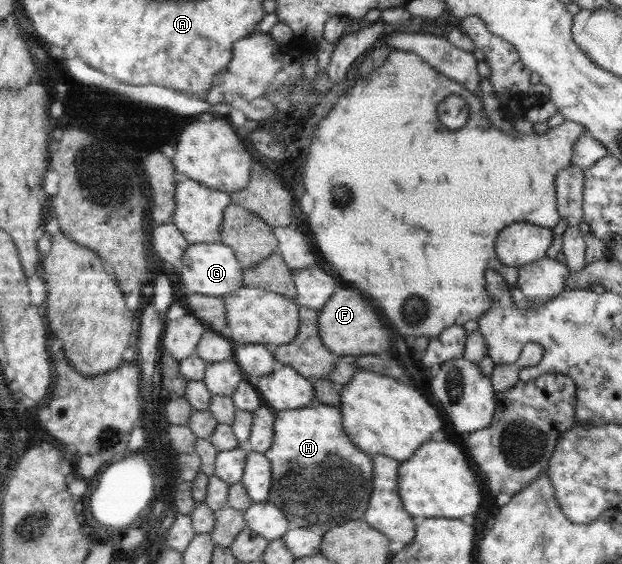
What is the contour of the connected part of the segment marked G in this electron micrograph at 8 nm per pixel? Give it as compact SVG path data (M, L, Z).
M220 241L204 244L189 244L182 253L181 263L177 266L183 287L191 289L191 293L223 297L228 293L243 287L243 267L236 257L236 253L228 245Z

